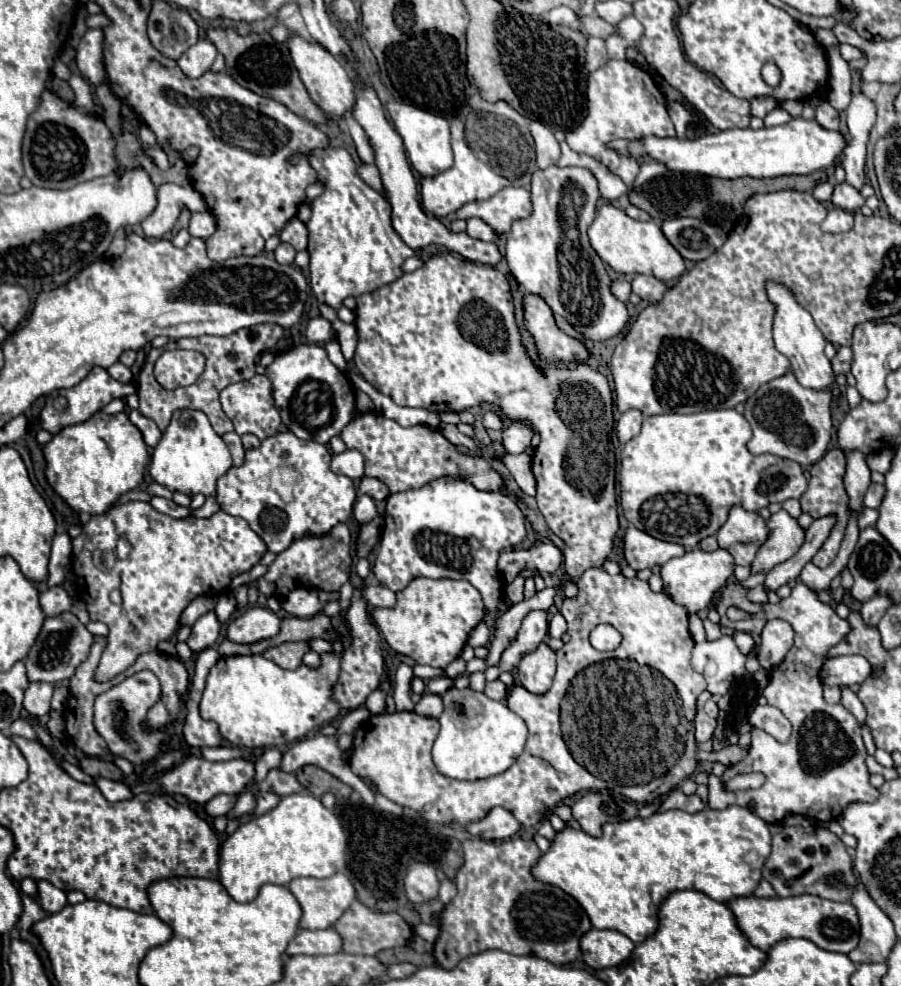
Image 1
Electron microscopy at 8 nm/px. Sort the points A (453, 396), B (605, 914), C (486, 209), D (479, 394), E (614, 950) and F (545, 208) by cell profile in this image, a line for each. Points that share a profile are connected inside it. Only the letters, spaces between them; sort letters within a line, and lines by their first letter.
A D
B
C
E
F

